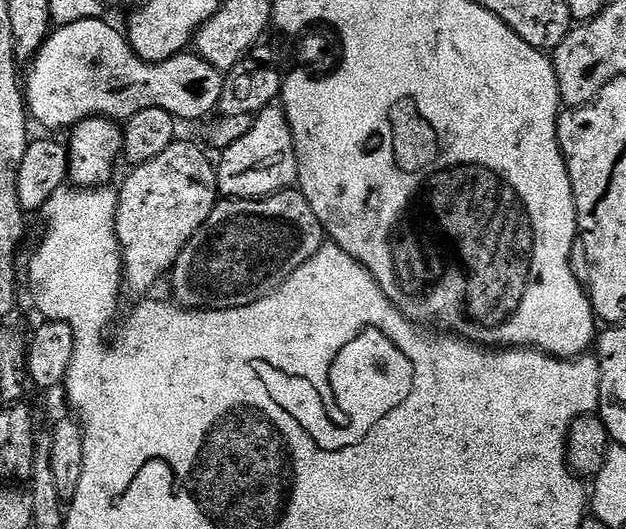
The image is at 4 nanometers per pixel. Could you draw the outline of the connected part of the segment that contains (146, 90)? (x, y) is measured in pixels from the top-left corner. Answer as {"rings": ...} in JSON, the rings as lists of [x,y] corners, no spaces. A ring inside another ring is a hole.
{"rings":[[[82,19],[78,23],[61,25],[53,28],[44,41],[43,47],[37,51],[30,62],[32,70],[26,82],[27,112],[31,120],[48,129],[71,130],[80,121],[88,121],[91,117],[102,117],[117,123],[126,123],[140,111],[161,109],[175,117],[177,122],[200,121],[203,117],[211,118],[220,108],[224,80],[221,70],[206,63],[199,55],[185,51],[178,57],[168,61],[155,63],[144,61],[132,49],[127,36],[120,33],[104,19]]]}

